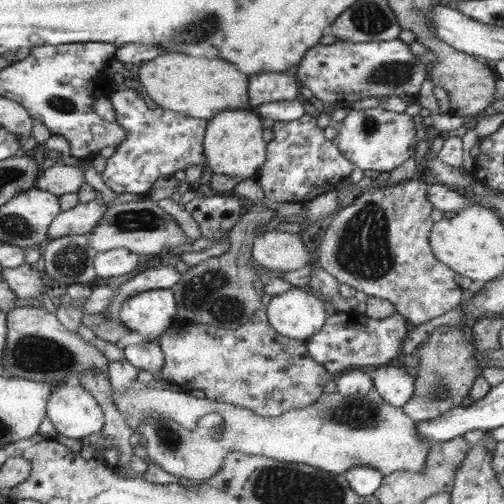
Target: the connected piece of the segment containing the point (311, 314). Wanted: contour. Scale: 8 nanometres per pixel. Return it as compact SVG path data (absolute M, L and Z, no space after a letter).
M294 286L273 296L265 310L278 334L302 341L319 333L329 317L322 300Z

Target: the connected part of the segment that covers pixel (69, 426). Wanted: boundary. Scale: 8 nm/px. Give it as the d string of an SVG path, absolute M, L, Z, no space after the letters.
M77 381L60 383L49 398L47 414L58 433L84 440L103 428L105 414L98 400Z

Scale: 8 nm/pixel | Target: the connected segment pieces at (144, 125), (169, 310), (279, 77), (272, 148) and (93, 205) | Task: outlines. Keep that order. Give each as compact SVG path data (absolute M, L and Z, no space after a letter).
M129 82L120 90L110 92L109 100L117 115L116 123L125 129L124 140L107 159L101 174L104 184L114 192L148 196L151 186L161 176L174 175L177 170L185 170L188 166L206 164L203 147L206 120L161 107L150 110L146 100L134 92L134 85Z
M172 289L149 290L127 298L118 319L129 330L144 334L148 342L157 343L176 322L178 314Z
M260 72L252 76L250 88L250 107L270 102L294 101L298 98L299 83L294 76L287 73Z
M305 114L292 122L276 121L271 127L274 137L268 145L268 160L256 174L266 199L273 202L312 201L321 194L337 188L354 170L354 163L338 152L336 144L324 138L316 118Z
M100 199L87 203L78 203L70 210L62 210L51 222L46 241L68 235L87 235L103 219L103 207Z

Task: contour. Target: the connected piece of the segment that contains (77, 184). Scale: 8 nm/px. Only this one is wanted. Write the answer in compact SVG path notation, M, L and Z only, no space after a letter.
M64 163L42 170L35 180L35 187L62 196L62 194L77 193L84 183L83 170Z

